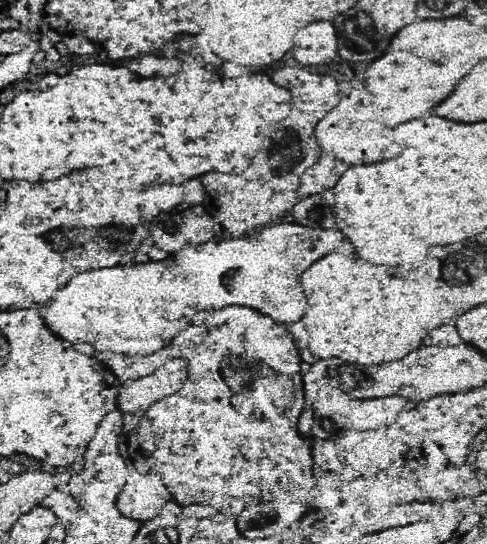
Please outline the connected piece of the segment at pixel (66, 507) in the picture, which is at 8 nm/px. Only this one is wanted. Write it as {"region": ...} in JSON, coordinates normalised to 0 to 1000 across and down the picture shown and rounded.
{"region":[[[111,901],[90,923],[86,930],[107,941],[107,949],[119,956],[123,967],[140,967],[164,941],[164,930],[160,923],[140,908],[140,904],[127,904],[127,901]]]}

